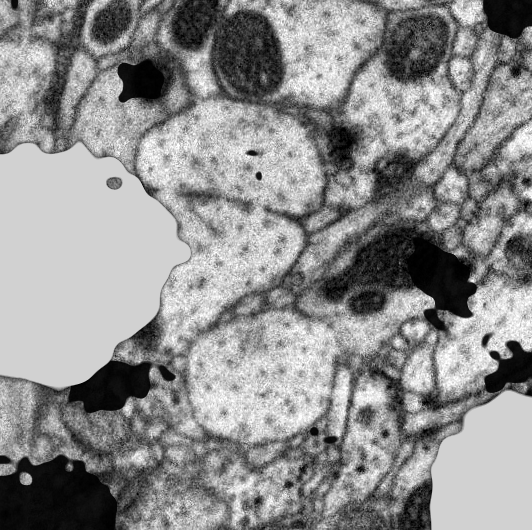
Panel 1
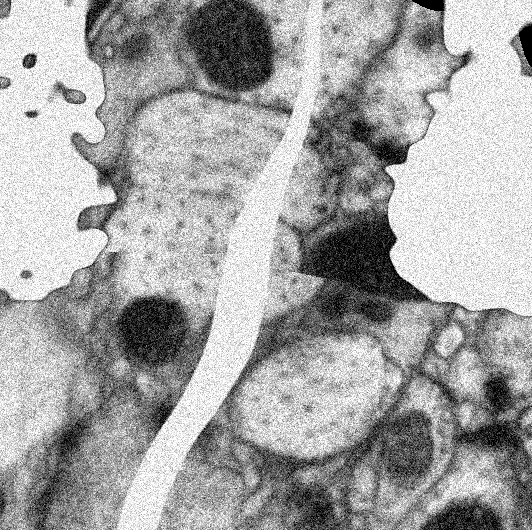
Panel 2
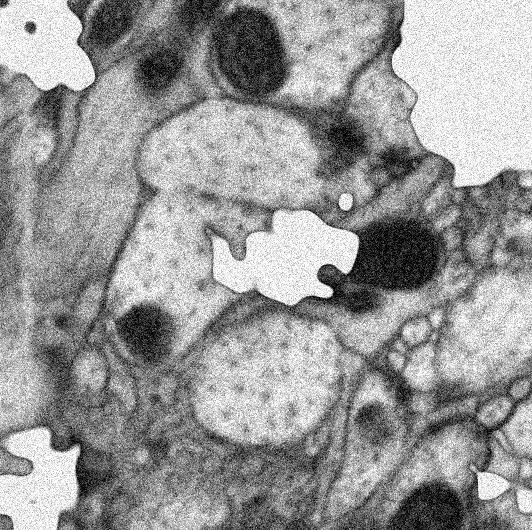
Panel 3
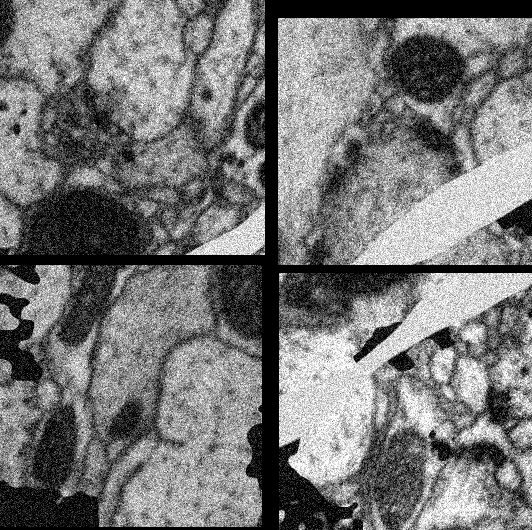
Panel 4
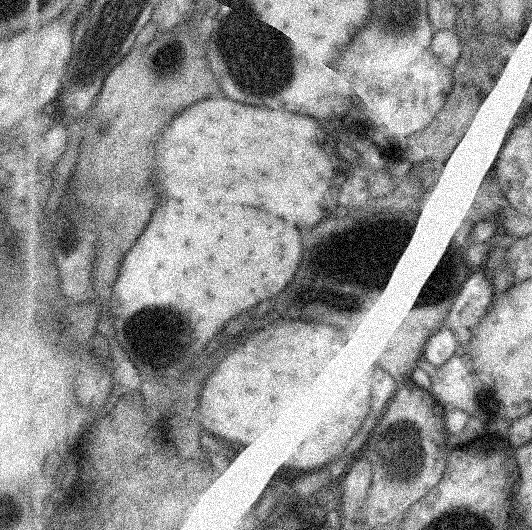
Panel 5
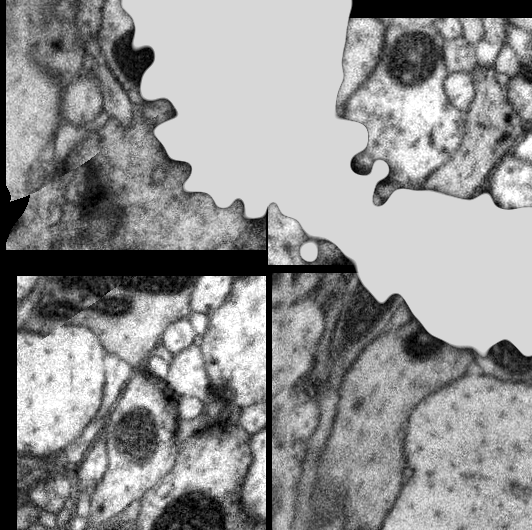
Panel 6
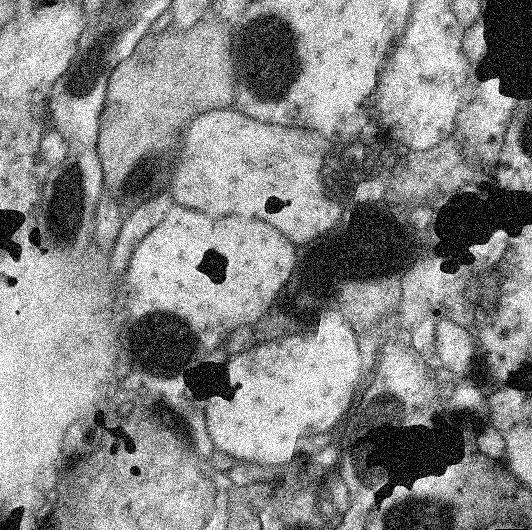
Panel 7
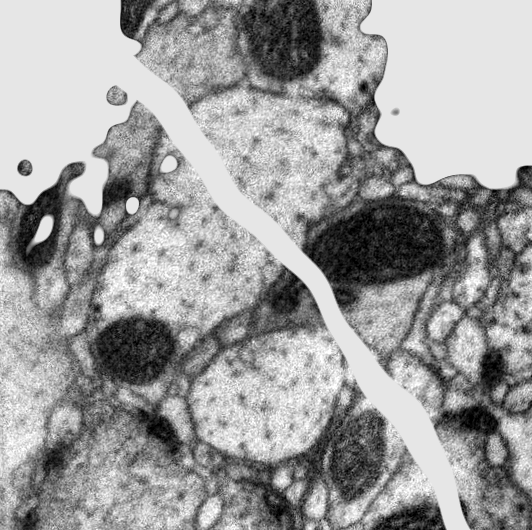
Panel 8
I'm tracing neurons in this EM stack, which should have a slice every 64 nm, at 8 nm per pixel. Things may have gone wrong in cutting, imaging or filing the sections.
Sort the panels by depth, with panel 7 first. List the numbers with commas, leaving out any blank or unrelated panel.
7, 4, 8, 2, 5, 6, 3, 1

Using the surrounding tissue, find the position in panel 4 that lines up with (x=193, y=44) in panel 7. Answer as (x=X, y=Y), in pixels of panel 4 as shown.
(x=179, y=277)

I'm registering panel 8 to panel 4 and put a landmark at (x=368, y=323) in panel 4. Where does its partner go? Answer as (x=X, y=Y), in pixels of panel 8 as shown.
(x=369, y=312)

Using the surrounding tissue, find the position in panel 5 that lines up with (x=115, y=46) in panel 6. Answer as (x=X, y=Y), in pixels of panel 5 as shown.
(x=125, y=324)

